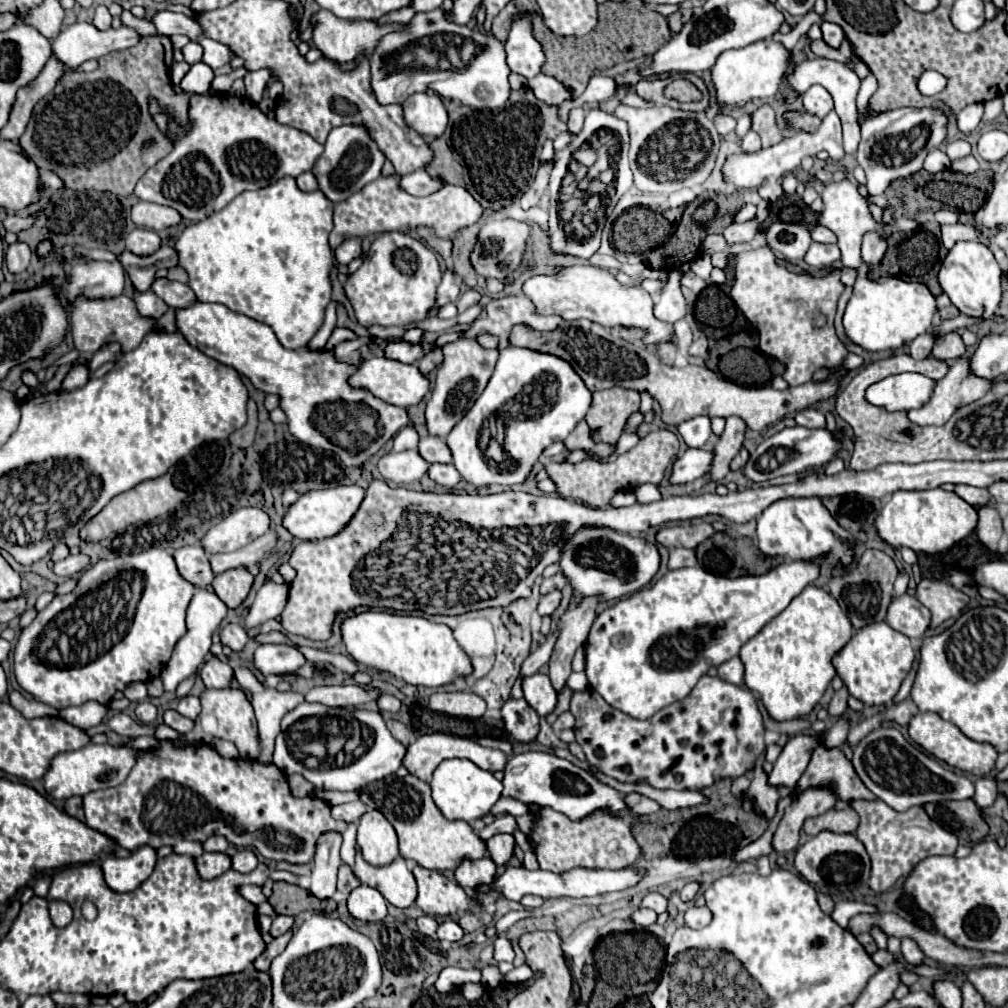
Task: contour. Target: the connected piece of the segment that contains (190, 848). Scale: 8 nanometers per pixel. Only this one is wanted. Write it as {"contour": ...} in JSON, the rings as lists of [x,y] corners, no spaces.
{"contour":[[[183,840],[183,842],[179,842],[179,844],[173,848],[173,852],[196,858],[203,854],[203,848],[201,848],[201,844],[199,844],[199,842],[187,842],[187,840]]]}

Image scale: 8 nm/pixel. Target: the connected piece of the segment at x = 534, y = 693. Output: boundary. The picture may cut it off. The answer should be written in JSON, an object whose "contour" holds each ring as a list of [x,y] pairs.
{"contour":[[[533,674],[523,678],[523,698],[537,710],[539,716],[549,716],[557,706],[557,692],[553,690],[549,676]]]}

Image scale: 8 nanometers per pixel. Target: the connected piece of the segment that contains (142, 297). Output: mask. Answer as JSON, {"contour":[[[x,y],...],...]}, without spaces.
{"contour":[[[151,290],[143,292],[143,294],[135,294],[135,304],[137,304],[137,310],[143,318],[151,318],[151,320],[157,320],[163,316],[163,312],[167,310],[167,304],[157,298]]]}

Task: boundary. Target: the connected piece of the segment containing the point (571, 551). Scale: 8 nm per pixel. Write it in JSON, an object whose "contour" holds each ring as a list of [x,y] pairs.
{"contour":[[[581,528],[563,550],[561,572],[575,588],[575,598],[599,594],[601,600],[619,600],[647,586],[659,570],[659,552],[655,544],[643,538],[631,538],[609,528]]]}

